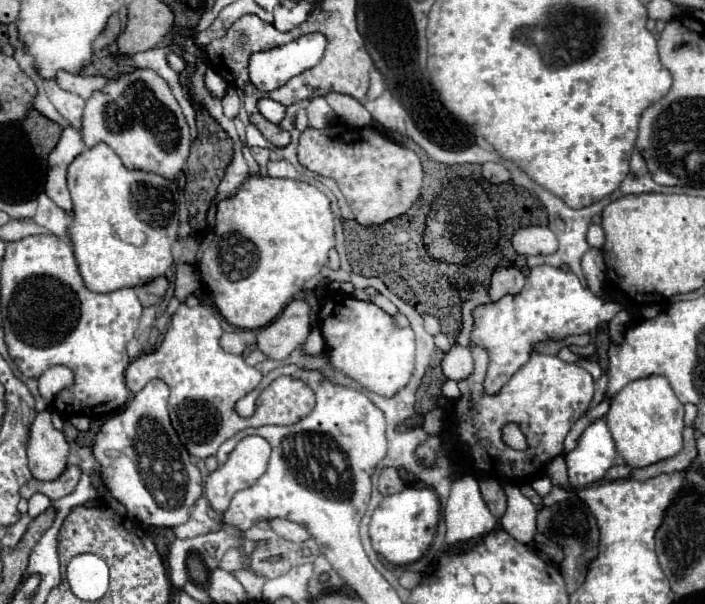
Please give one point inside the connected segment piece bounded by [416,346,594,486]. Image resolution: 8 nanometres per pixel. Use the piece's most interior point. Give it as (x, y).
(546, 396)

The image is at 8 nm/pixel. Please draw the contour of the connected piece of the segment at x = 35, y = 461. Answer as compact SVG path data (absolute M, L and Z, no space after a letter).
M48 410L40 412L30 428L28 440L28 464L30 472L38 480L56 480L68 466L70 444L64 432L52 426Z

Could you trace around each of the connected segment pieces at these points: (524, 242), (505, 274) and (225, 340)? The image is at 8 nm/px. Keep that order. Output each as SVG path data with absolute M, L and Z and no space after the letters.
M528 226L528 228L520 228L514 234L512 246L518 254L526 254L526 256L552 254L558 248L558 240L554 232L546 226Z
M498 266L492 274L490 280L490 298L492 300L500 300L504 294L516 294L524 288L524 274L522 270L510 266Z
M224 332L220 338L220 346L230 354L244 354L246 342L236 332Z

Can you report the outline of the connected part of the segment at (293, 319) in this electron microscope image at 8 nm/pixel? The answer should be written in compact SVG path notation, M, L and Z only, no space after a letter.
M292 300L274 322L258 330L258 350L272 360L284 360L294 348L306 342L310 330L310 306Z

